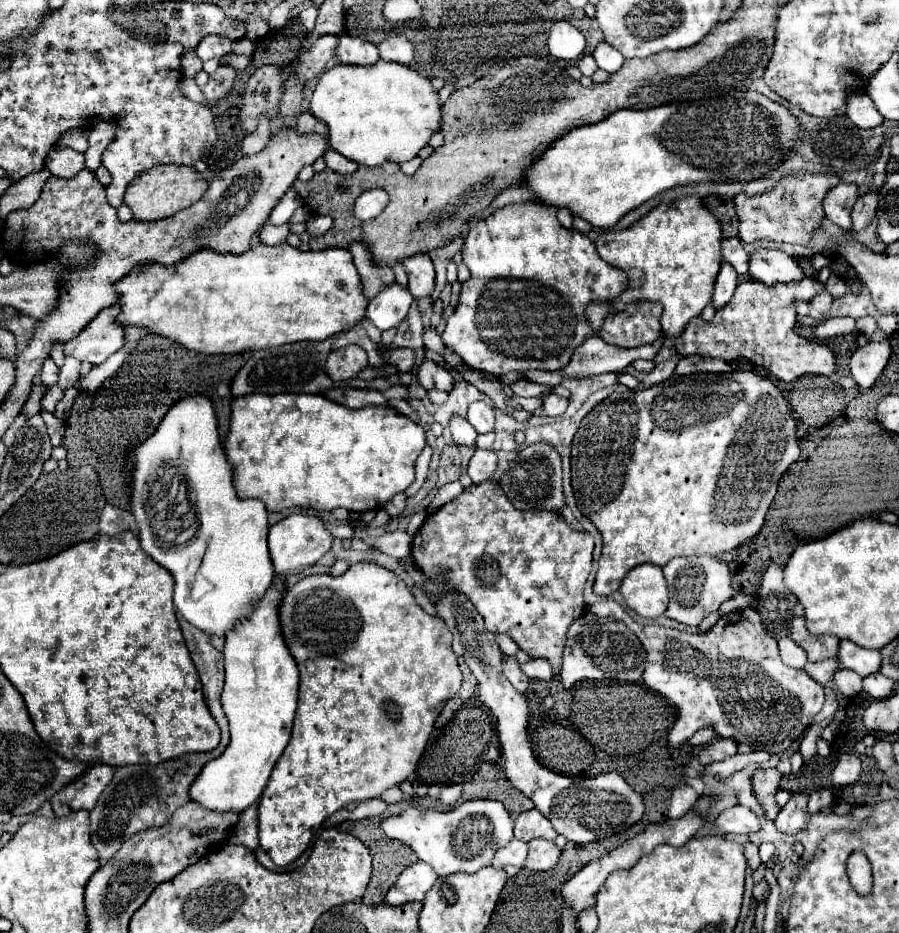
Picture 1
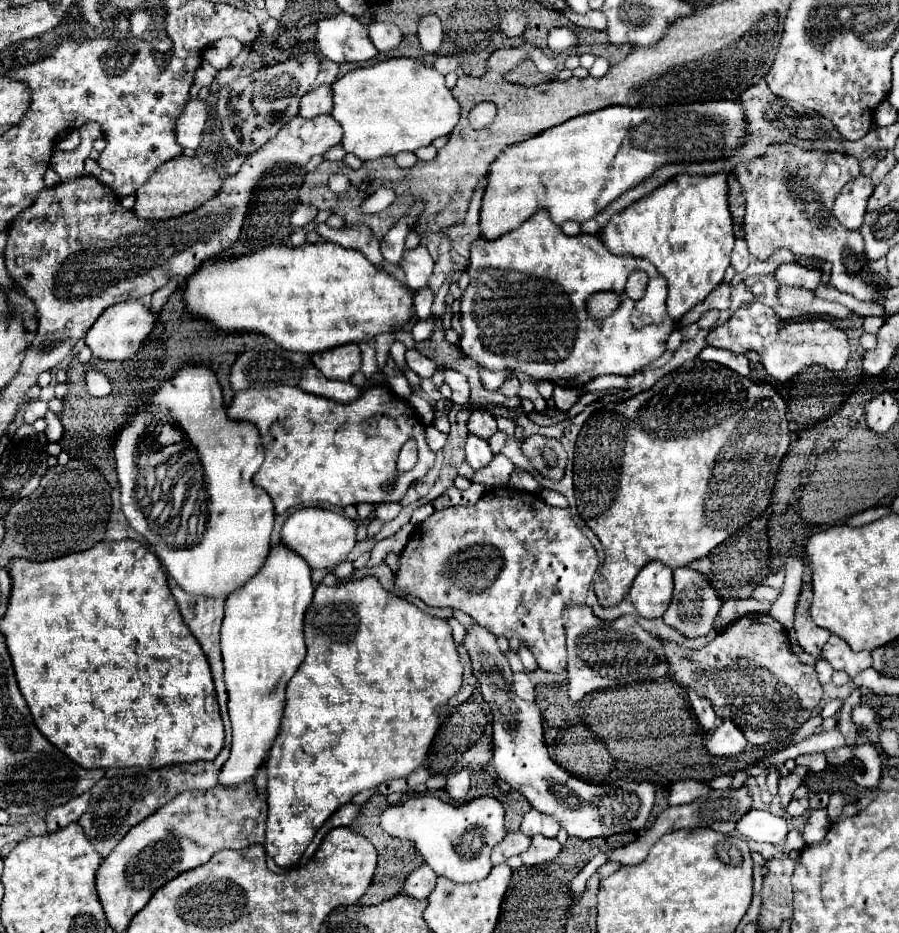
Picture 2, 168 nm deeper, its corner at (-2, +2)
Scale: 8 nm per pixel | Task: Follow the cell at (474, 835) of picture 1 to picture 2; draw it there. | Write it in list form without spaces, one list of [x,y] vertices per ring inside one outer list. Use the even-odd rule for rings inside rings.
[[[413,797],[401,805],[391,805],[381,813],[381,827],[391,837],[407,839],[421,853],[425,865],[437,875],[455,883],[473,883],[489,875],[491,849],[507,835],[505,809],[495,797],[477,797],[459,807],[443,803],[437,797]]]

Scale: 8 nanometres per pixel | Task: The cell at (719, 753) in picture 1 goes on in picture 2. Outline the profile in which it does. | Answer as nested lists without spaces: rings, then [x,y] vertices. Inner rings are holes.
[[[723,721],[707,741],[707,751],[715,757],[731,757],[743,753],[747,739],[741,729],[729,721]]]

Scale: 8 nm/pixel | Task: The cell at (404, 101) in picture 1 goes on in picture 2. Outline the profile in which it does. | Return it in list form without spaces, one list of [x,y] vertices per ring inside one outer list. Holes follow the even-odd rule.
[[[387,59],[371,67],[359,67],[345,73],[331,85],[333,95],[333,119],[343,127],[343,149],[357,155],[361,161],[379,159],[385,155],[397,155],[401,151],[417,151],[431,145],[437,137],[449,135],[459,121],[459,103],[445,87],[445,77],[435,69],[425,67],[417,59]]]

